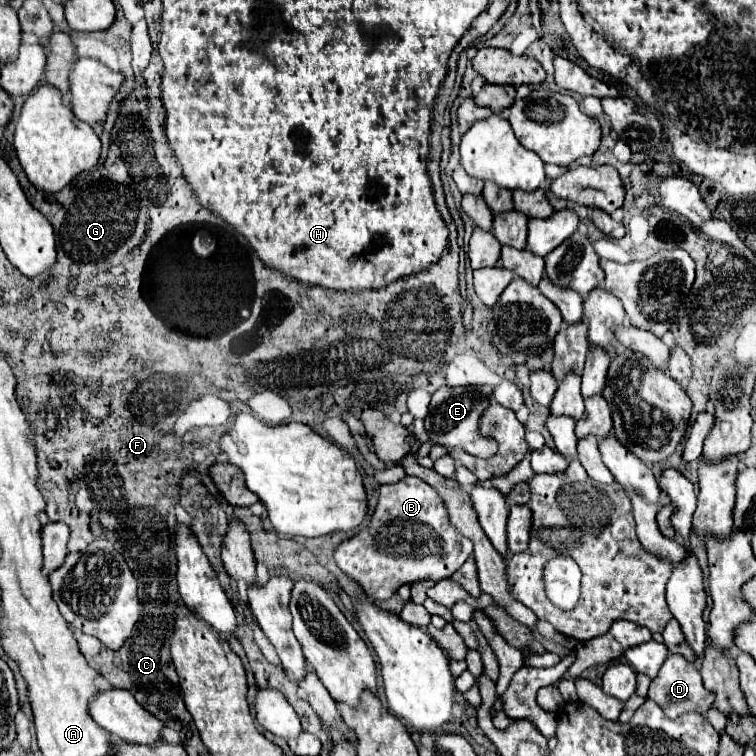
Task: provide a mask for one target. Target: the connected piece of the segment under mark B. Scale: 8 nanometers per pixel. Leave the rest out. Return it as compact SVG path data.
M404 477L398 483L382 485L378 505L370 523L342 541L334 559L370 599L386 601L402 585L416 581L448 579L470 557L472 543L450 527L444 503L438 493L418 477Z

